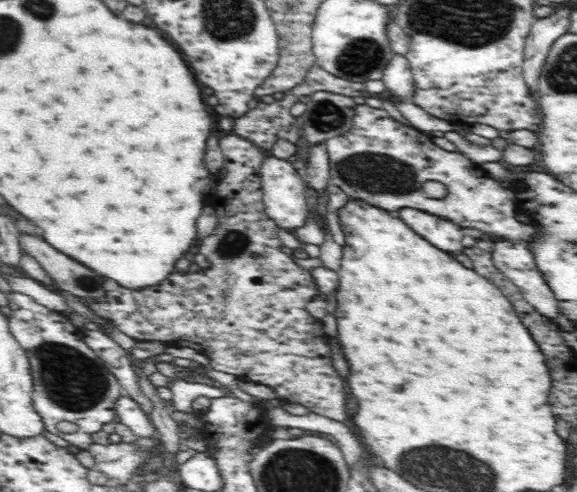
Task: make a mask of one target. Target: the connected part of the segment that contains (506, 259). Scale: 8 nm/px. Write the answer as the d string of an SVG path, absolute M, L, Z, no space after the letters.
M496 241L493 243L494 266L520 289L525 300L538 313L550 320L559 315L561 304L536 266L534 253L525 243Z

